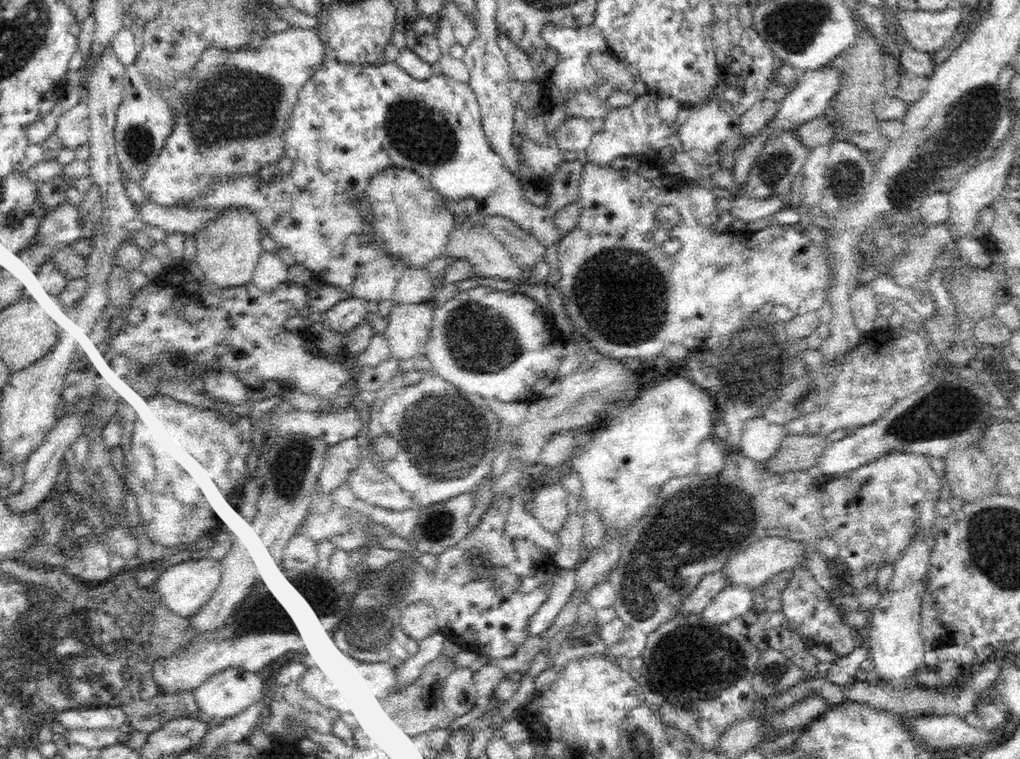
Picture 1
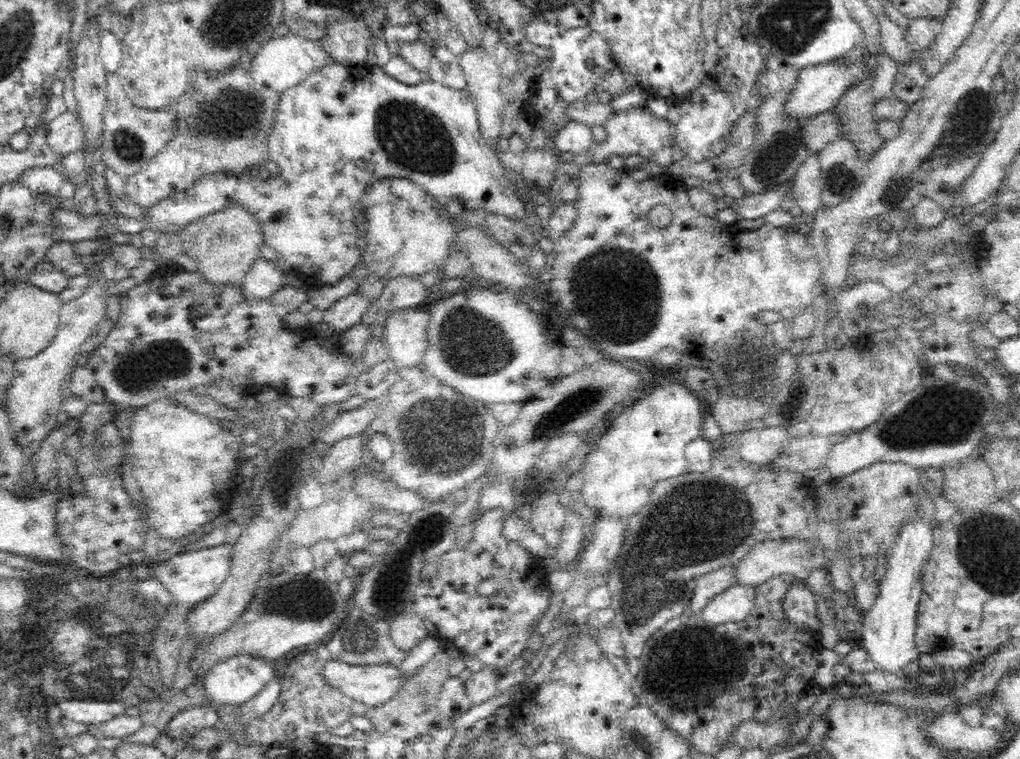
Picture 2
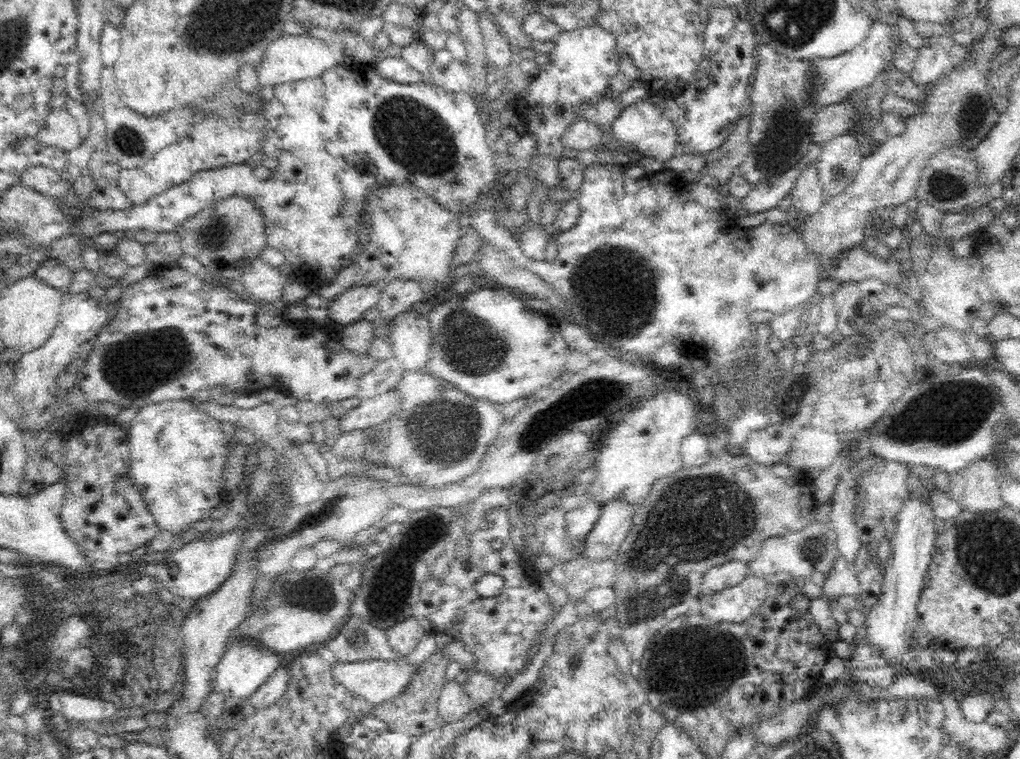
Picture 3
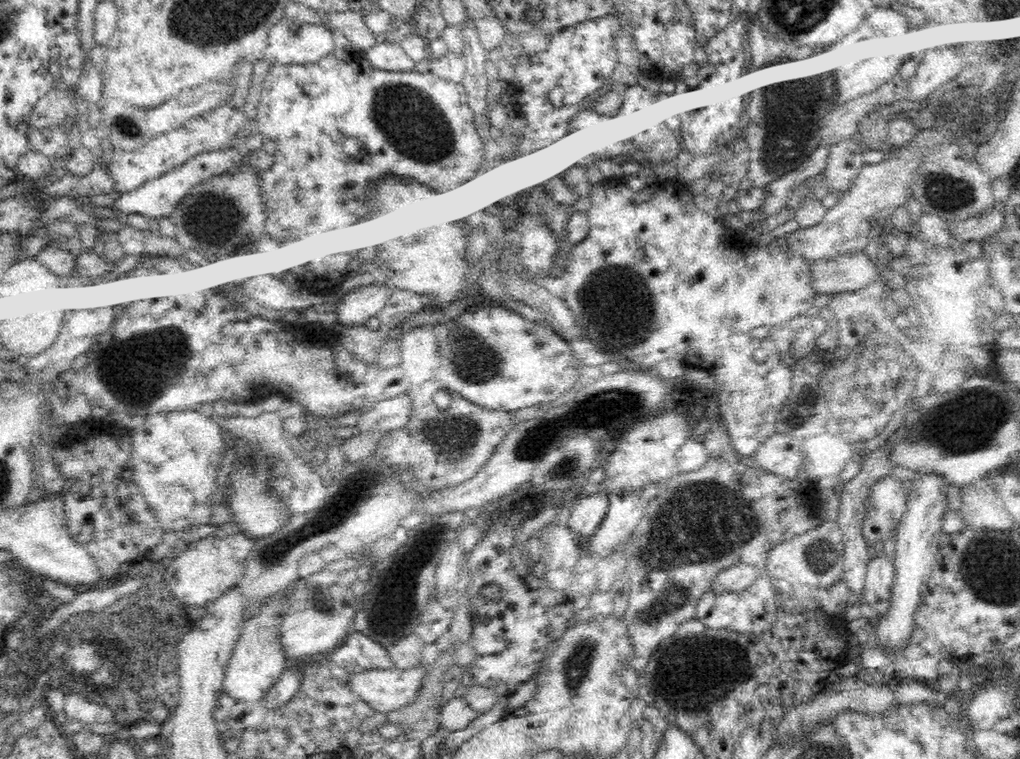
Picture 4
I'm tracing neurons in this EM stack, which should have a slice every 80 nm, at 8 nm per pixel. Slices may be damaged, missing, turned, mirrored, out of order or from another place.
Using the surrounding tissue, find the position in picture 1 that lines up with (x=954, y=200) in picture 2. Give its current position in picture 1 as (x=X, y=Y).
(x=961, y=194)

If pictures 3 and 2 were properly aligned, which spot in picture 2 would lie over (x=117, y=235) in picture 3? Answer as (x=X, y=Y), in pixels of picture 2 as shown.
(x=117, y=235)

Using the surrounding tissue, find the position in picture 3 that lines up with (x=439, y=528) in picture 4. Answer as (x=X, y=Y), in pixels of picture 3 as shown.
(x=436, y=519)

